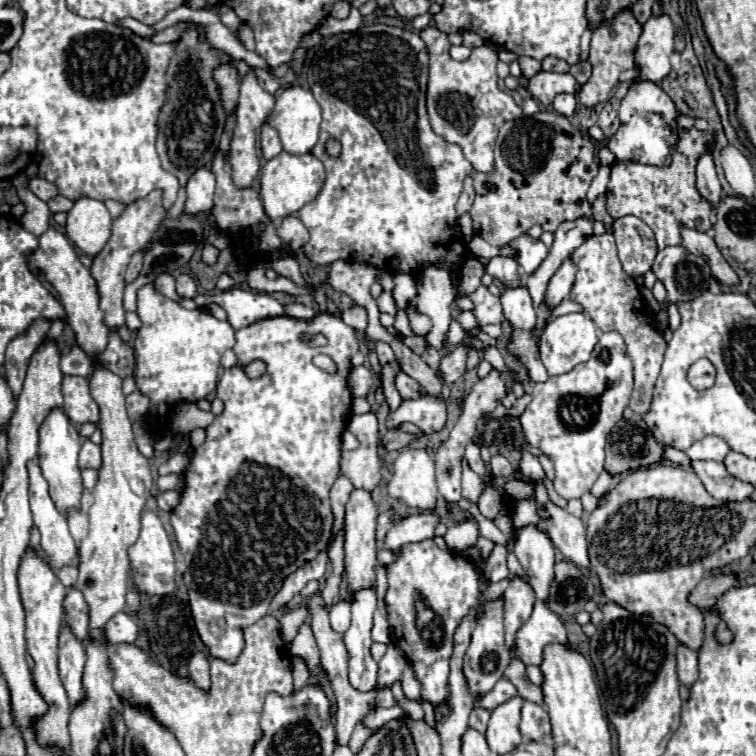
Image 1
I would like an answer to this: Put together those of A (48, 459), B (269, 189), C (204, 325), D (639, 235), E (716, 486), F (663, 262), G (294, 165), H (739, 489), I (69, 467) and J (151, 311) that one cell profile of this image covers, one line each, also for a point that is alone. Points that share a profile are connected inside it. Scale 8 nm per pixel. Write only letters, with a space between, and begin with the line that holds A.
A I
B G
C J
D
E H
F

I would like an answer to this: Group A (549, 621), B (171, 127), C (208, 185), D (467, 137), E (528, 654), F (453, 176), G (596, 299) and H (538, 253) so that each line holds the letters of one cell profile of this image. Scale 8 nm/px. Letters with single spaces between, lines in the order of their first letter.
A E
B
C
D
F
G
H

